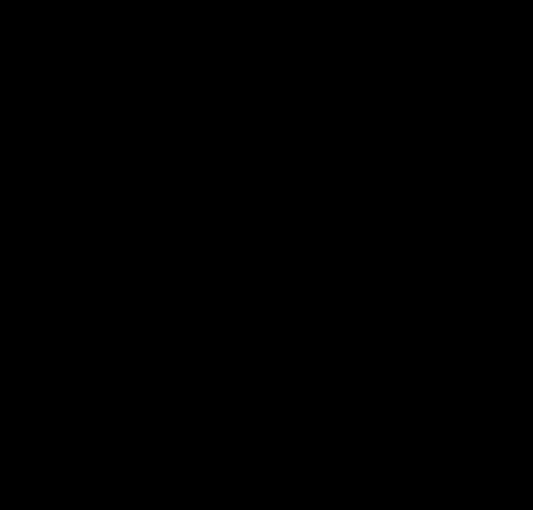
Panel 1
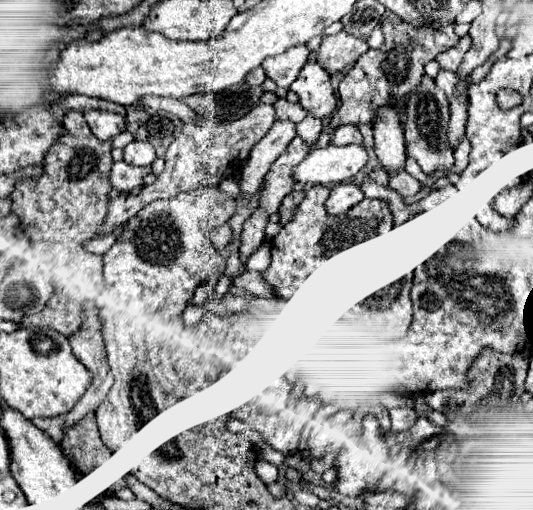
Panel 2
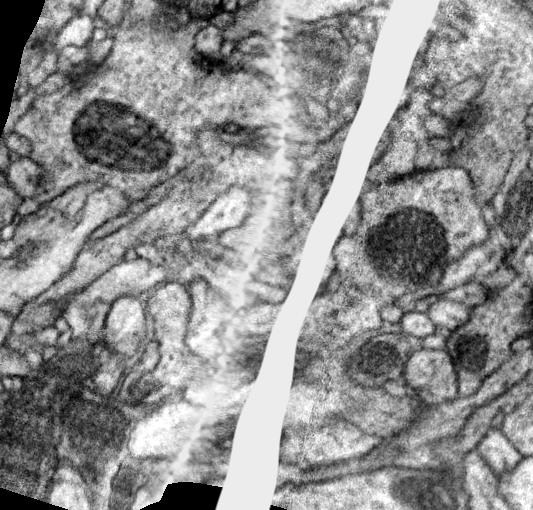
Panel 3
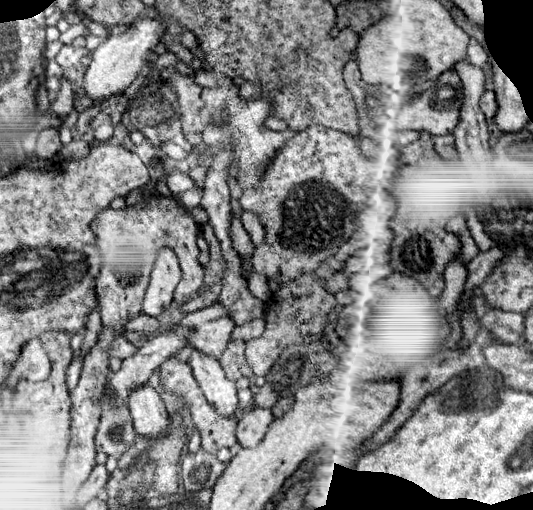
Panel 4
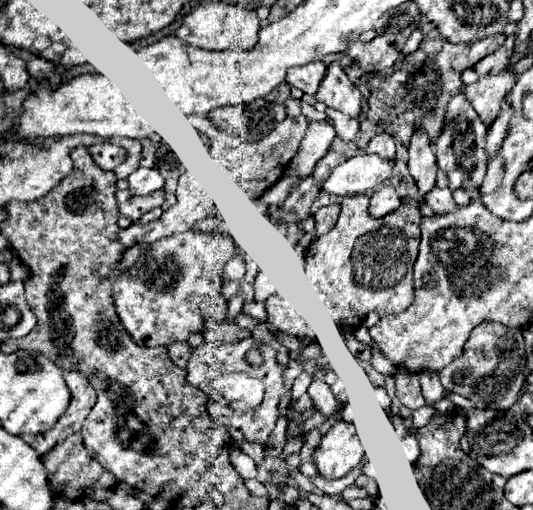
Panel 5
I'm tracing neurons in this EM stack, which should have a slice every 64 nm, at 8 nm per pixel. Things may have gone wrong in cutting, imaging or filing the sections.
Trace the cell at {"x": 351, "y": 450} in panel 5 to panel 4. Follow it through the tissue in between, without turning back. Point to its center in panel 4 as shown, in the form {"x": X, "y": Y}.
{"x": 116, "y": 62}

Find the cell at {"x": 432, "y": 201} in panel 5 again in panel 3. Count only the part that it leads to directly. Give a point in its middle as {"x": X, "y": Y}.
{"x": 152, "y": 254}

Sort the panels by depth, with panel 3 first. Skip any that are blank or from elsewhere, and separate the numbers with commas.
3, 4, 2, 5

